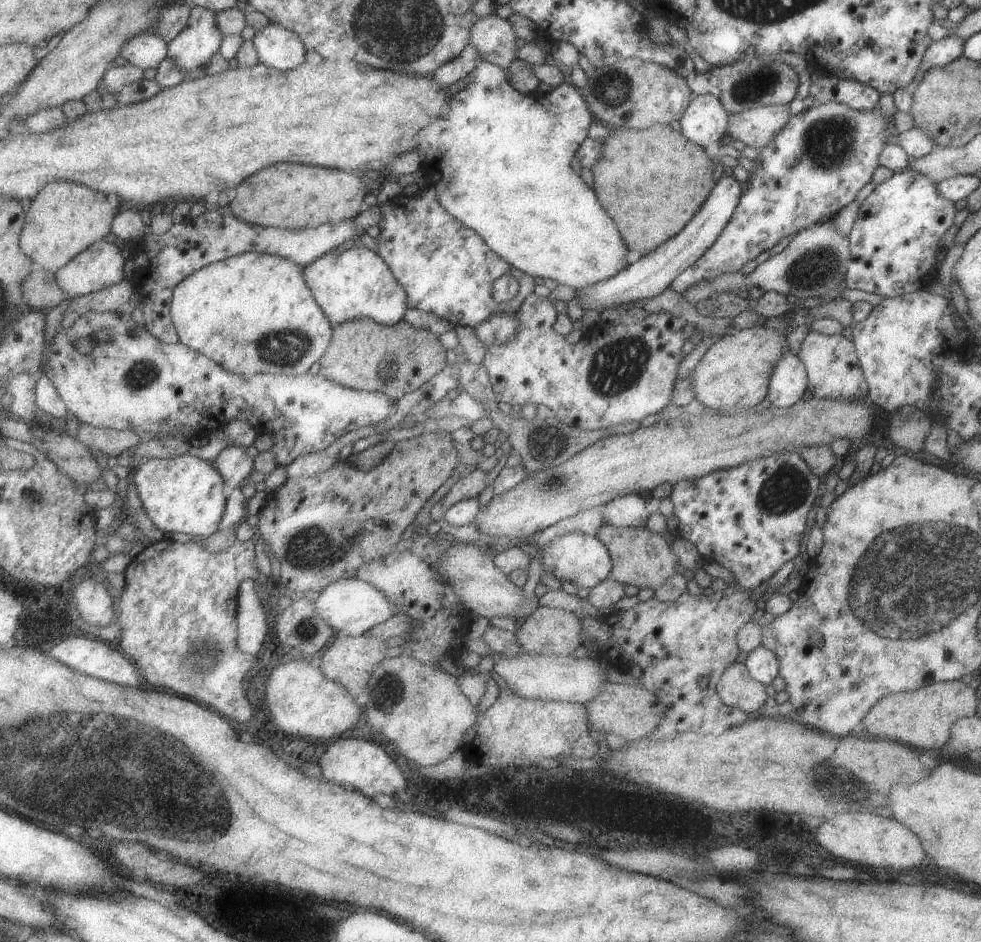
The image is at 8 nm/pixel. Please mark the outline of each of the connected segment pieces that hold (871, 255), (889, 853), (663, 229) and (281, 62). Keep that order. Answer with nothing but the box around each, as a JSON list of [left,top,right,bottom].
[[844,168,955,297],[815,814,925,870],[590,123,714,256],[253,22,307,72]]

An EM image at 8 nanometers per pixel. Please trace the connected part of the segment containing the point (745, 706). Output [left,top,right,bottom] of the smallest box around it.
[715,663,767,714]

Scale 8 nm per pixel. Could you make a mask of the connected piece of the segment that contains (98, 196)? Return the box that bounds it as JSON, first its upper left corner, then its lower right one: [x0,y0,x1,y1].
[21,182,116,273]

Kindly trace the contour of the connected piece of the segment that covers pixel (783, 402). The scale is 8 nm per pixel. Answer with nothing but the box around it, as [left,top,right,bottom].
[767,350,807,407]

